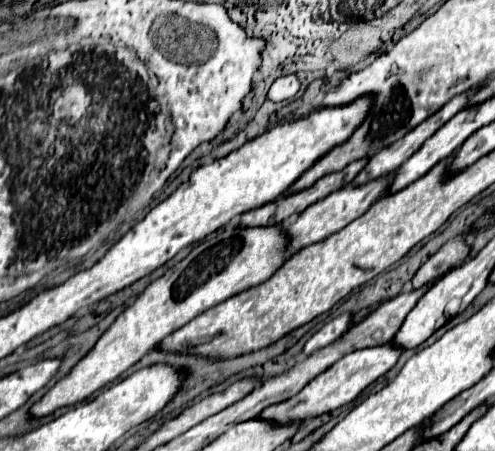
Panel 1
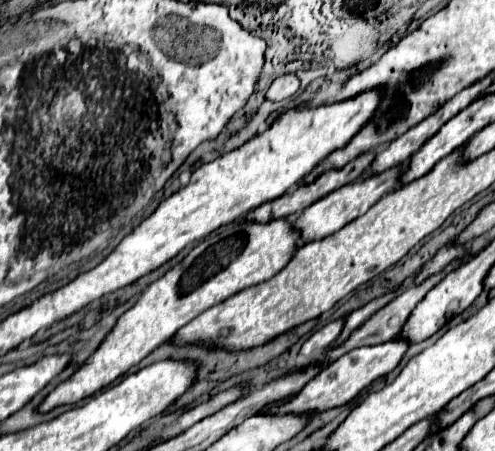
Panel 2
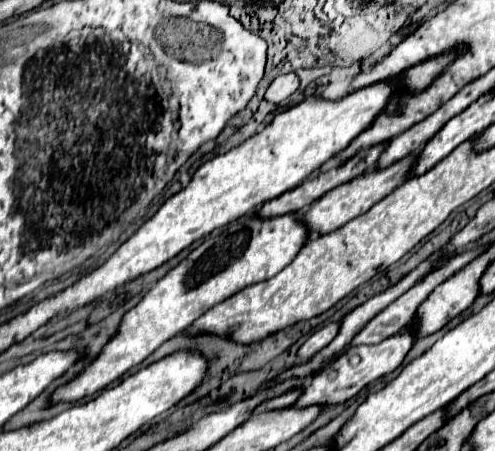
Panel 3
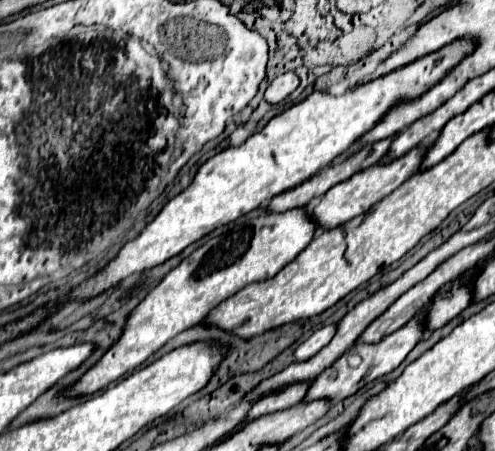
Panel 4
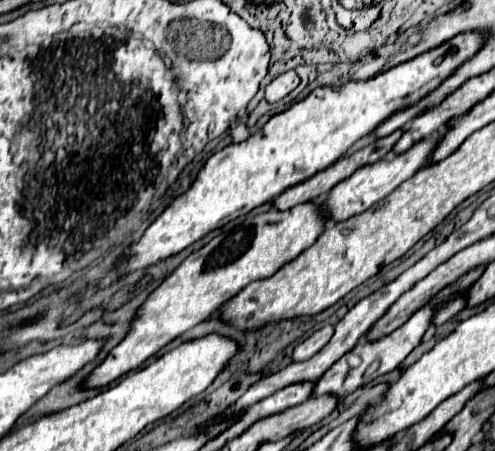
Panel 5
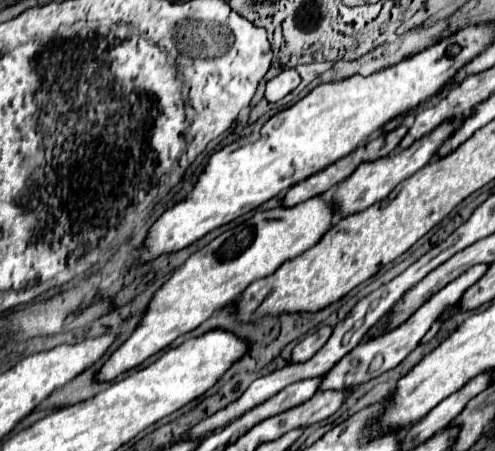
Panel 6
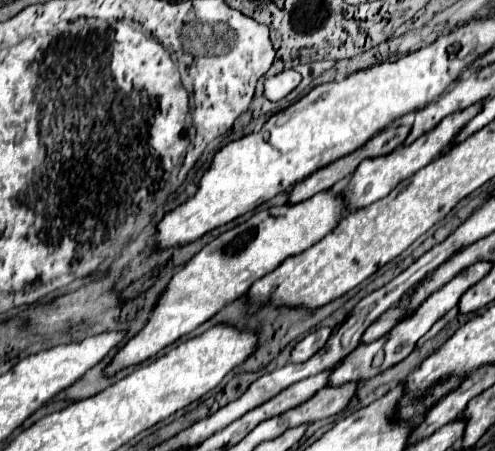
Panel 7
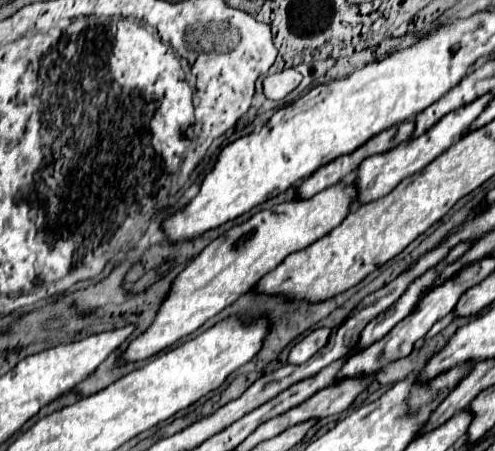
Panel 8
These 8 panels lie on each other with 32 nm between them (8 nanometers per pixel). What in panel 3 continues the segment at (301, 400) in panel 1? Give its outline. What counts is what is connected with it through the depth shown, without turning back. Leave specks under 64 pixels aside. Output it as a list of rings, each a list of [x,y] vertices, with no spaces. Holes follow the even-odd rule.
[[[404,328],[402,332],[398,332],[396,336],[374,344],[374,346],[354,346],[350,350],[346,350],[340,358],[336,358],[332,364],[324,366],[314,378],[308,380],[308,384],[304,386],[300,398],[292,404],[292,408],[308,408],[308,406],[332,406],[332,404],[342,404],[350,398],[354,398],[362,388],[366,388],[370,382],[374,382],[376,378],[382,378],[384,374],[390,374],[392,370],[396,370],[400,366],[400,362],[404,360],[404,356],[408,354],[410,346],[414,344],[414,334],[410,328]]]

